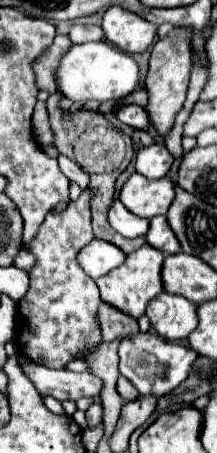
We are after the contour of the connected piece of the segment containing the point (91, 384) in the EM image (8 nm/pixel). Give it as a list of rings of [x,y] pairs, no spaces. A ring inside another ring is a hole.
[[[17,355],[23,373],[41,391],[41,395],[53,395],[59,401],[79,397],[93,397],[101,393],[101,379],[91,373],[71,373],[65,369],[49,369],[37,363],[29,363],[25,355]]]

